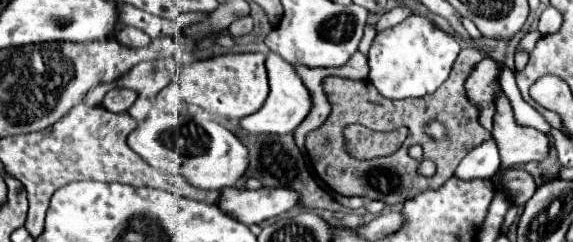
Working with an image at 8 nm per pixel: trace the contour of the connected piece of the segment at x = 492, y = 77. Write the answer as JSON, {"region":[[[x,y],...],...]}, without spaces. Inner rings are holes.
{"region":[[[486,57],[486,61],[480,61],[480,65],[476,65],[472,77],[468,77],[466,81],[468,97],[472,97],[472,103],[480,109],[480,123],[488,131],[492,131],[494,127],[494,115],[496,115],[494,99],[496,91],[500,89],[498,75],[500,75],[498,61]]]}

